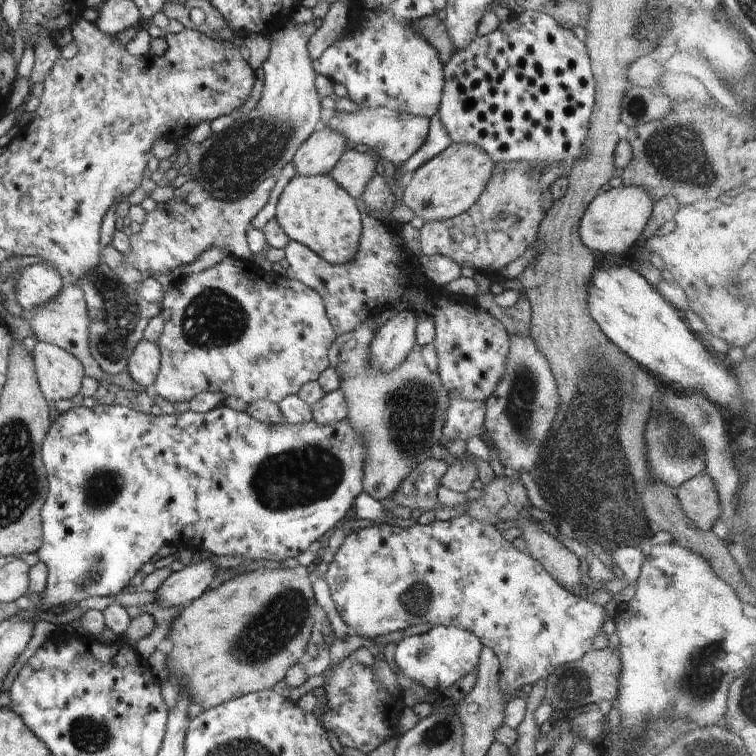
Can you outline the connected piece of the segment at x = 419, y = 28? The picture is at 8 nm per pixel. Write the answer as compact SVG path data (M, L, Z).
M439 14L420 16L420 18L413 20L413 30L437 51L438 59L444 64L448 62L456 50L450 43L442 19Z

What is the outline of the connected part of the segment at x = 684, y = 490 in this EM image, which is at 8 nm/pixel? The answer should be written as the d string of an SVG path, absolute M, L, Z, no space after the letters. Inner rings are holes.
M703 472L676 489L684 515L698 528L709 532L721 516L719 499L712 478Z

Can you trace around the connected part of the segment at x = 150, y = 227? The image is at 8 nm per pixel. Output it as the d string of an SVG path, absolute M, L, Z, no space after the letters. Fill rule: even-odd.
M277 173L260 182L256 189L244 198L218 200L209 196L199 182L186 179L174 190L174 198L159 203L156 210L148 212L142 230L129 236L130 253L124 255L145 276L170 274L178 267L192 264L199 255L211 247L221 247L227 255L248 260L251 256L247 244L247 230L254 218L269 201L270 192L277 182Z

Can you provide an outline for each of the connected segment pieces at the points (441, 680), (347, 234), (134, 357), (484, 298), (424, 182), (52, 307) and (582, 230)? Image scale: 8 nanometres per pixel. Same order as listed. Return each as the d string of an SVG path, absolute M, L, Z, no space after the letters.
M437 625L425 634L402 638L394 650L394 662L405 677L432 690L438 698L468 674L472 661L479 657L481 646L473 633L459 627Z
M328 175L298 177L284 188L276 206L275 220L289 240L310 248L329 264L354 261L363 232L362 212L357 200Z
M142 340L132 352L125 371L141 388L152 388L161 364L161 353L156 343Z
M490 291L476 296L476 302L478 302L480 309L486 309L512 335L524 337L529 333L531 329L531 305L526 295L522 294L518 302L510 308L499 307L494 302L494 296Z
M452 142L435 158L408 176L404 203L424 223L450 219L467 212L482 195L496 163L477 147Z
M64 284L56 298L24 317L30 322L33 334L39 341L66 350L66 353L72 354L81 363L85 376L94 378L99 384L103 382L106 374L98 367L89 352L89 313L78 285Z
M620 186L608 192L600 192L590 202L579 223L579 238L593 253L601 252L614 256L627 256L640 246L641 235L649 222L652 200L643 187Z

